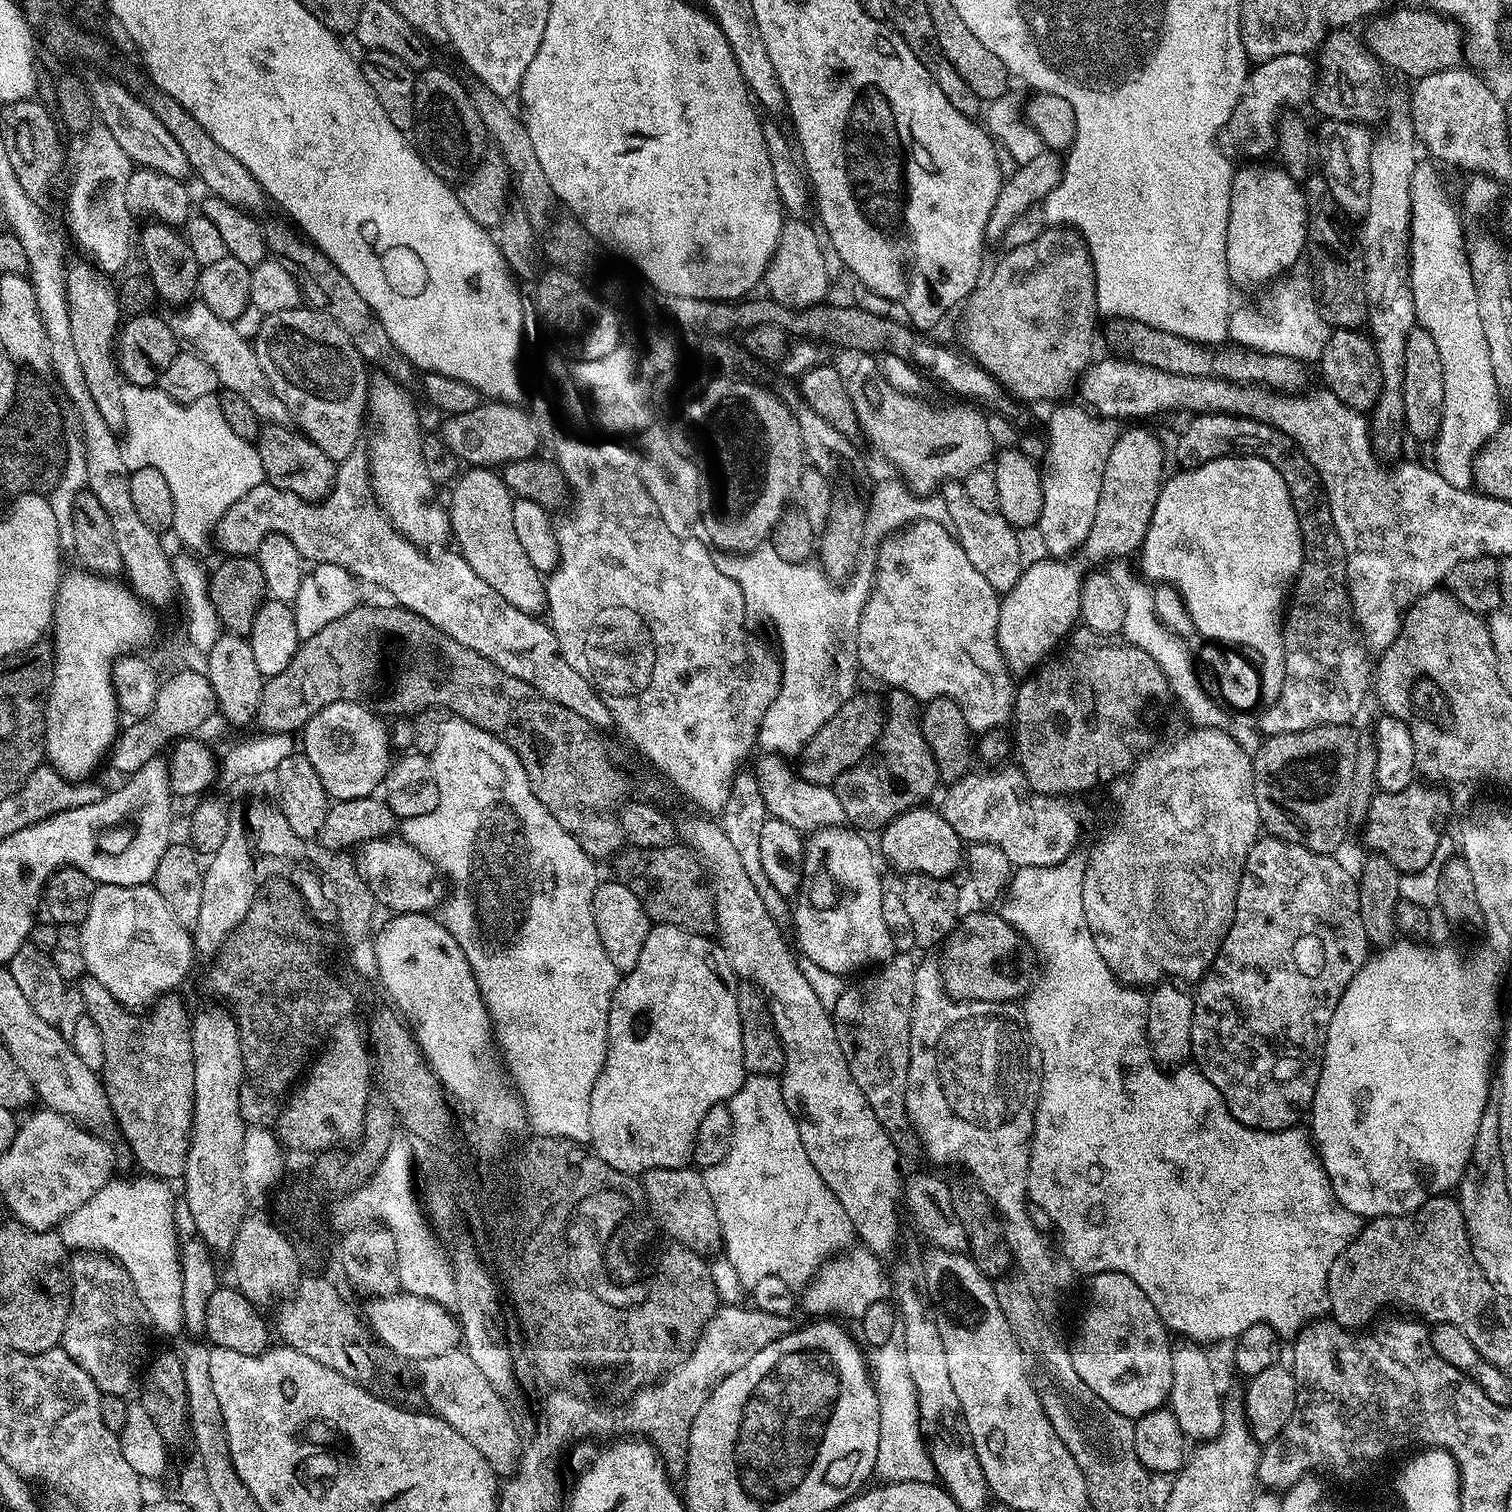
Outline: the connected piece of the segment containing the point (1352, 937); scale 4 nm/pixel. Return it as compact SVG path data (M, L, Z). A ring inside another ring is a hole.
M1265 835L1257 839L1256 845L1246 858L1246 866L1242 870L1242 878L1236 895L1236 913L1234 922L1207 972L1200 977L1194 988L1192 1002L1192 1021L1190 1022L1190 1046L1192 1047L1191 1063L1200 1069L1210 1082L1222 1094L1232 1117L1242 1126L1257 1128L1263 1132L1284 1132L1288 1128L1297 1127L1300 1119L1312 1107L1314 1090L1318 1086L1320 1071L1324 1065L1324 1047L1326 1034L1330 1030L1330 1018L1334 1018L1334 1006L1338 1006L1338 998L1350 986L1354 974L1364 967L1370 955L1370 945L1366 938L1366 929L1362 926L1362 910L1358 902L1358 880L1336 861L1335 855L1326 852L1306 850L1306 846L1291 844L1276 836Z

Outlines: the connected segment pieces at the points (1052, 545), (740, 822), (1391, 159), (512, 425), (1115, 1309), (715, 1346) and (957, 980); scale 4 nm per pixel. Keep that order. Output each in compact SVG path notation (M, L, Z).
M1063 404L1057 405L1058 407L1050 416L1048 422L1048 436L1046 435L1045 441L1045 455L1044 462L1044 471L1041 477L1041 484L1043 486L1042 492L1042 512L1039 514L1039 522L1037 528L1040 530L1044 543L1047 548L1048 556L1053 559L1065 559L1070 556L1075 549L1081 549L1083 547L1084 541L1090 534L1090 527L1094 524L1094 518L1097 516L1098 508L1098 487L1101 484L1102 473L1106 468L1106 459L1110 456L1110 450L1114 446L1114 442L1117 440L1120 428L1119 425L1113 420L1105 420L1103 417L1098 417L1094 414L1089 414L1085 409L1077 410L1074 406L1062 406Z
M737 771L736 775L732 777L730 794L726 798L723 812L719 813L718 822L726 830L726 838L730 838L730 842L734 845L734 850L737 852L746 874L750 874L750 882L754 882L754 890L758 890L758 898L762 898L762 902L766 902L768 913L771 916L783 918L784 915L786 917L789 915L789 901L782 894L778 894L778 890L774 890L774 886L770 886L770 878L766 878L766 870L762 870L762 862L758 854L758 834L762 830L765 819L764 799L755 775L751 771Z
M1393 115L1387 121L1389 132L1377 135L1370 150L1370 206L1368 213L1362 218L1364 229L1360 232L1359 243L1362 245L1362 259L1364 261L1364 293L1368 299L1367 331L1372 337L1372 345L1378 354L1378 366L1382 366L1382 394L1370 413L1370 431L1372 433L1372 448L1381 461L1392 462L1396 455L1404 448L1406 429L1404 427L1404 403L1402 402L1402 378L1404 377L1404 362L1406 354L1406 338L1412 328L1417 327L1414 314L1414 298L1412 288L1408 284L1408 227L1412 224L1412 202L1410 200L1410 186L1412 175L1418 163L1418 141L1416 132L1412 128L1411 115Z
M481 402L474 410L466 410L466 414L447 417L438 429L438 435L456 455L457 461L464 463L465 460L468 466L492 468L515 460L527 460L537 455L540 436L536 433L535 422L519 408L516 404Z
M1097 1272L1089 1280L1092 1281L1088 1284L1088 1305L1085 1306L1084 1317L1080 1320L1080 1333L1077 1334L1076 1341L1070 1344L1074 1370L1078 1370L1078 1378L1082 1378L1082 1382L1086 1382L1086 1386L1090 1386L1093 1394L1100 1398L1106 1406L1110 1406L1110 1410L1114 1410L1123 1416L1139 1418L1165 1407L1168 1391L1172 1385L1172 1350L1174 1344L1173 1341L1168 1341L1170 1333L1168 1327L1162 1322L1162 1318L1158 1318L1158 1310L1154 1310L1154 1305L1151 1304L1150 1298L1146 1298L1146 1294L1142 1294L1142 1286L1138 1286L1138 1282L1134 1282L1134 1278L1130 1278L1126 1274Z
M720 1306L716 1312L709 1317L704 1324L700 1335L695 1340L687 1356L678 1364L672 1365L665 1371L659 1380L639 1388L637 1392L633 1392L627 1397L625 1406L621 1412L603 1412L596 1403L591 1399L578 1396L573 1392L557 1392L551 1403L552 1428L555 1428L557 1438L565 1440L571 1445L576 1440L584 1440L588 1435L600 1436L603 1432L616 1432L612 1434L620 1434L625 1428L625 1433L635 1434L637 1437L643 1438L648 1443L653 1444L656 1453L660 1455L660 1461L664 1464L664 1468L668 1471L669 1477L673 1481L683 1481L684 1471L686 1470L686 1458L688 1457L688 1439L690 1438L690 1426L694 1422L694 1418L698 1414L698 1410L702 1410L702 1406L706 1402L706 1398L710 1398L710 1394L718 1386L718 1382L722 1382L722 1378L730 1378L730 1374L734 1374L734 1370L742 1370L742 1366L746 1366L746 1362L750 1362L750 1358L754 1358L754 1354L758 1354L758 1350L762 1350L770 1342L774 1342L778 1338L782 1338L786 1333L791 1332L794 1327L792 1316L779 1316L778 1314L770 1314L762 1312L755 1306Z
M972 912L959 921L958 927L952 931L943 945L944 988L954 1000L977 1000L978 1002L994 1002L1010 1004L1020 1002L1032 991L1038 976L1038 961L1030 945L1024 941L1020 933L1015 932L1004 920L1003 915L992 912Z

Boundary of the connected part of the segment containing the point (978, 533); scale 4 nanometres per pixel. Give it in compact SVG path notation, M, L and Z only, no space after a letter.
M959 480L946 481L942 486L942 495L951 519L954 521L956 540L962 546L962 550L966 550L966 558L970 558L970 566L974 566L974 570L978 570L978 574L982 574L982 578L990 582L995 592L998 594L1009 592L1018 582L1021 572L1024 571L1022 562L1019 560L1017 529L1013 528L1010 522L1006 522L1006 518L1002 518L999 512L981 510L972 499L966 498L966 490Z

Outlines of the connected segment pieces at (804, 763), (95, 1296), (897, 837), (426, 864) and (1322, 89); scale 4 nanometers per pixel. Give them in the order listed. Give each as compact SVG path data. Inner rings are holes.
M863 692L846 700L834 714L834 718L830 718L830 722L826 722L822 726L822 730L818 730L818 734L814 734L814 738L805 742L804 748L798 754L798 761L800 760L798 775L806 782L835 785L836 779L846 770L859 764L875 749L876 742L884 731L886 708L881 697L879 700L878 697Z
M85 1251L75 1253L73 1256L75 1257L73 1260L71 1257L68 1264L69 1280L72 1283L71 1308L70 1314L67 1315L66 1326L63 1327L63 1336L60 1339L60 1346L64 1349L64 1352L66 1352L70 1358L74 1360L74 1362L77 1362L78 1366L80 1366L86 1374L90 1375L90 1378L94 1384L98 1386L103 1395L127 1395L127 1391L131 1388L131 1386L133 1389L140 1369L143 1367L143 1364L149 1355L147 1344L150 1334L152 1335L152 1327L151 1320L146 1311L146 1306L143 1305L142 1298L139 1297L138 1290L135 1289L133 1280L128 1274L126 1274L125 1268L119 1264L119 1261L114 1260L112 1257L105 1256L103 1253L90 1253Z
M921 806L919 808L911 808L910 810L906 810L902 814L898 814L898 818L894 818L883 830L879 833L880 836L880 850L878 846L878 852L881 856L884 855L886 859L888 859L887 867L889 869L895 870L901 874L911 874L917 876L918 874L926 874L927 876L933 876L934 878L952 878L955 877L955 872L962 868L962 841L954 830L954 826L950 826L950 822L946 822L946 818L944 817L943 811L937 810L936 812L932 809L932 806Z
M402 838L366 840L363 841L360 850L359 872L377 905L385 904L386 907L393 908L391 911L396 914L402 912L428 914L433 911L432 907L436 903L436 907L441 903L446 892L446 884L441 873L436 865L430 863L418 850L414 850L414 846L410 846Z
M1334 30L1318 49L1318 83L1311 103L1316 104L1324 120L1346 120L1361 126L1373 126L1372 124L1378 123L1380 119L1383 121L1389 115L1388 88L1384 85L1383 74L1385 75L1380 61L1368 51L1357 33L1355 36L1352 30Z

